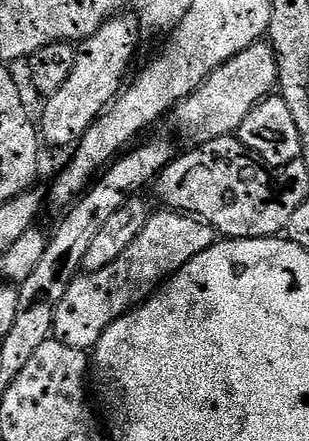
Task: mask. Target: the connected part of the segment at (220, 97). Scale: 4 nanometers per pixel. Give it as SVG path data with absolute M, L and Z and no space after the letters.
M267 42L250 45L230 61L226 61L199 86L190 97L177 103L170 113L175 127L195 144L223 139L239 132L242 121L262 99L277 90L276 53Z

